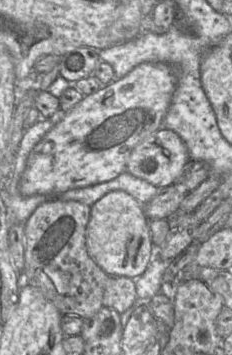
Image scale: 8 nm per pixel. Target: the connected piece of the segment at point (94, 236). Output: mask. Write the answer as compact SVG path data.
M122 190L108 192L91 206L85 238L88 255L109 276L138 278L156 250L142 204Z

